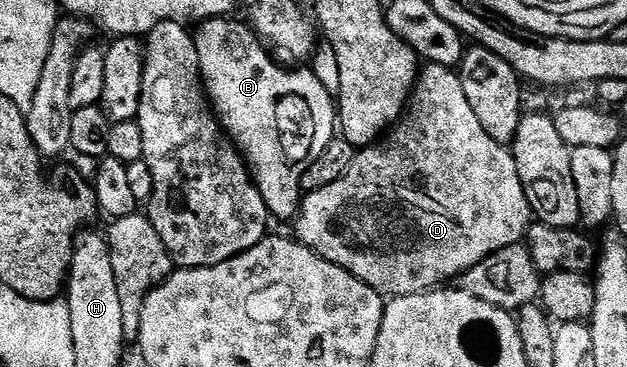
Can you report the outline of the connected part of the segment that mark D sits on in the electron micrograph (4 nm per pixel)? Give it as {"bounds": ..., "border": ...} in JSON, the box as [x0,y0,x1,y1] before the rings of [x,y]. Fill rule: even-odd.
{"bounds":[293,65,533,299],"border":[[[432,65],[426,66],[427,70],[423,74],[414,78],[413,88],[410,90],[410,100],[406,104],[405,112],[394,124],[393,128],[376,144],[374,147],[363,147],[356,152],[353,163],[349,167],[349,171],[345,171],[345,175],[341,179],[337,179],[333,183],[329,183],[325,187],[320,189],[312,189],[302,198],[299,206],[297,216],[294,218],[293,226],[295,225],[294,236],[298,239],[302,245],[309,247],[317,255],[321,255],[329,263],[337,263],[337,267],[341,267],[345,271],[349,271],[357,279],[364,281],[369,287],[373,287],[377,292],[382,293],[384,298],[390,299],[393,297],[404,297],[405,295],[413,295],[414,293],[426,293],[436,287],[442,286],[444,283],[454,282],[465,271],[469,271],[473,267],[477,267],[477,263],[481,263],[486,257],[492,257],[497,251],[501,251],[505,247],[510,245],[518,245],[527,236],[527,228],[533,224],[533,214],[529,207],[529,199],[525,199],[525,187],[521,183],[521,179],[517,175],[517,163],[515,162],[514,152],[510,148],[503,145],[498,145],[489,135],[485,133],[485,128],[481,127],[480,122],[477,119],[476,112],[472,107],[469,107],[469,102],[465,97],[464,88],[462,86],[462,79],[460,74],[456,72],[454,68],[445,65]]]}

